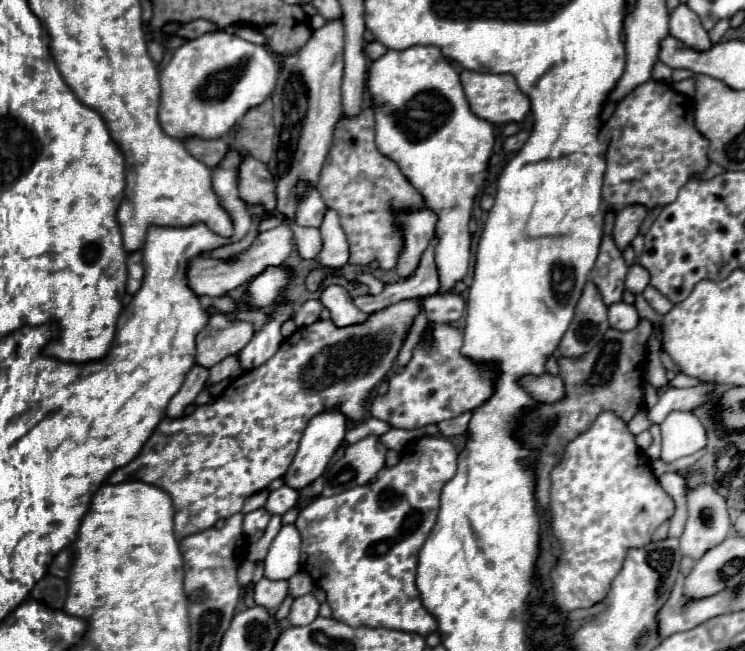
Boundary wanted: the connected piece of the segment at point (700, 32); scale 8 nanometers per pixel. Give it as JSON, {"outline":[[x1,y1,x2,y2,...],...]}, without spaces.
{"outline":[[679,5,671,11,669,33,695,49,703,51,703,47,711,47,707,31,701,27,699,17,687,5]]}

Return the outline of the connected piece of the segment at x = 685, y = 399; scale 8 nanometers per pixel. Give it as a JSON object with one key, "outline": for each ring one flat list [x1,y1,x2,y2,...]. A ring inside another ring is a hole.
{"outline":[[701,383,701,385,689,387,689,389,667,387,667,389,663,389,659,403,647,411,647,419,651,423,663,423,663,419,671,411,691,411,697,405,707,401,707,391,711,391,711,387,713,387,711,383]]}

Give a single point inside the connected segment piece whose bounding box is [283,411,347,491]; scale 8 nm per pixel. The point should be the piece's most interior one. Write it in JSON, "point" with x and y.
{"point":[323,435]}

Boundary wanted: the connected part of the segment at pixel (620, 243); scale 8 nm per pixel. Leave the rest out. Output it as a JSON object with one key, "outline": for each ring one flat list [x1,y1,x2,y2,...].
{"outline":[[625,207,615,215,615,225,613,225,613,241,615,245,623,251,625,247,631,245,633,237,639,233,639,225,643,223,647,215,645,207]]}

